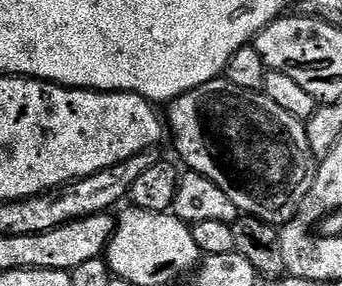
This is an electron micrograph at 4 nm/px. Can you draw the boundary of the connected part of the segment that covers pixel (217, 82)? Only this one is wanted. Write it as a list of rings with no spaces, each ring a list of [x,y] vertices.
[[[224,76],[183,92],[174,102],[168,103],[167,110],[167,126],[173,129],[178,156],[189,165],[186,167],[192,173],[207,176],[207,180],[219,184],[219,188],[231,196],[231,204],[235,204],[242,215],[280,228],[298,213],[305,197],[311,192],[319,165],[307,144],[302,119],[279,108],[279,104],[275,104],[275,100],[268,98],[264,92],[238,88]]]

